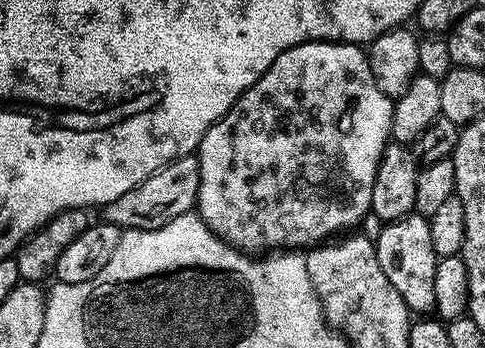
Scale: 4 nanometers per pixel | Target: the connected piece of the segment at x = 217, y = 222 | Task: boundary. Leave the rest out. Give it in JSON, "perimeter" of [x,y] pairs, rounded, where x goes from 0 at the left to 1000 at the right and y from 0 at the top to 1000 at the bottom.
{"perimeter":[[[631,118],[602,141],[590,141],[513,250],[485,287],[485,302],[414,399],[406,448],[410,454],[410,534],[402,601],[410,626],[427,644],[445,681],[466,704],[478,704],[503,733],[542,733],[553,721],[633,721],[656,710],[693,675],[730,661],[757,612],[765,609],[769,572],[769,514],[777,503],[781,460],[802,414],[806,391],[806,325],[810,290],[777,250],[757,178],[755,149],[742,132],[720,129],[711,118]]]}

